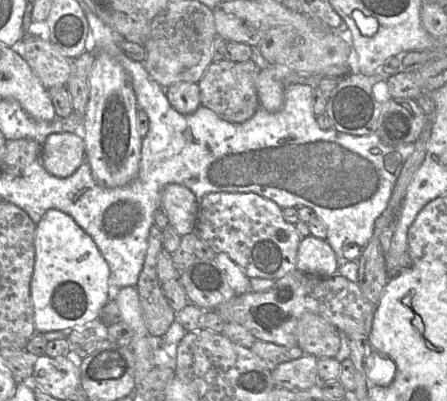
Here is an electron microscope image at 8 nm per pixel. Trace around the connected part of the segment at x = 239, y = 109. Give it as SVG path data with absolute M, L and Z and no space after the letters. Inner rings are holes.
M250 59L244 62L222 60L212 62L198 83L201 105L232 123L243 123L250 119L260 102L257 92L259 68Z

